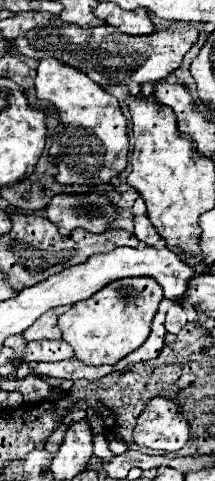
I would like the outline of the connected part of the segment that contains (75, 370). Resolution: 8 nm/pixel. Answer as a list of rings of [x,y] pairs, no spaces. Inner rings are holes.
[[[74,358],[62,360],[62,362],[38,362],[34,366],[34,376],[40,378],[70,378],[70,380],[98,380],[110,372],[120,372],[124,370],[132,360],[122,360],[114,366],[86,366]]]

